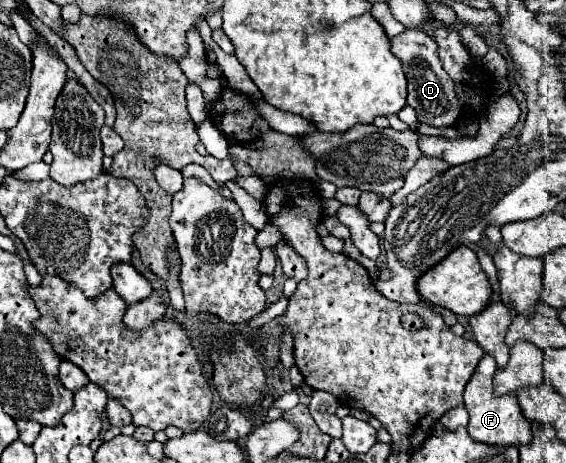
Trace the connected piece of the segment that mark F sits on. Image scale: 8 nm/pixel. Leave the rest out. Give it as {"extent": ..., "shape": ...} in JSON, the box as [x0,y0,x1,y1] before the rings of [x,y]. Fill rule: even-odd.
{"extent":[464,353,532,445],"shape":[[[484,353],[480,359],[476,371],[472,373],[466,389],[464,389],[464,405],[470,413],[468,421],[468,433],[474,441],[480,443],[490,443],[490,445],[526,445],[532,441],[532,431],[530,431],[530,421],[522,415],[522,409],[518,405],[516,395],[504,395],[496,397],[492,391],[492,377],[496,371],[496,361],[492,355]]]}

